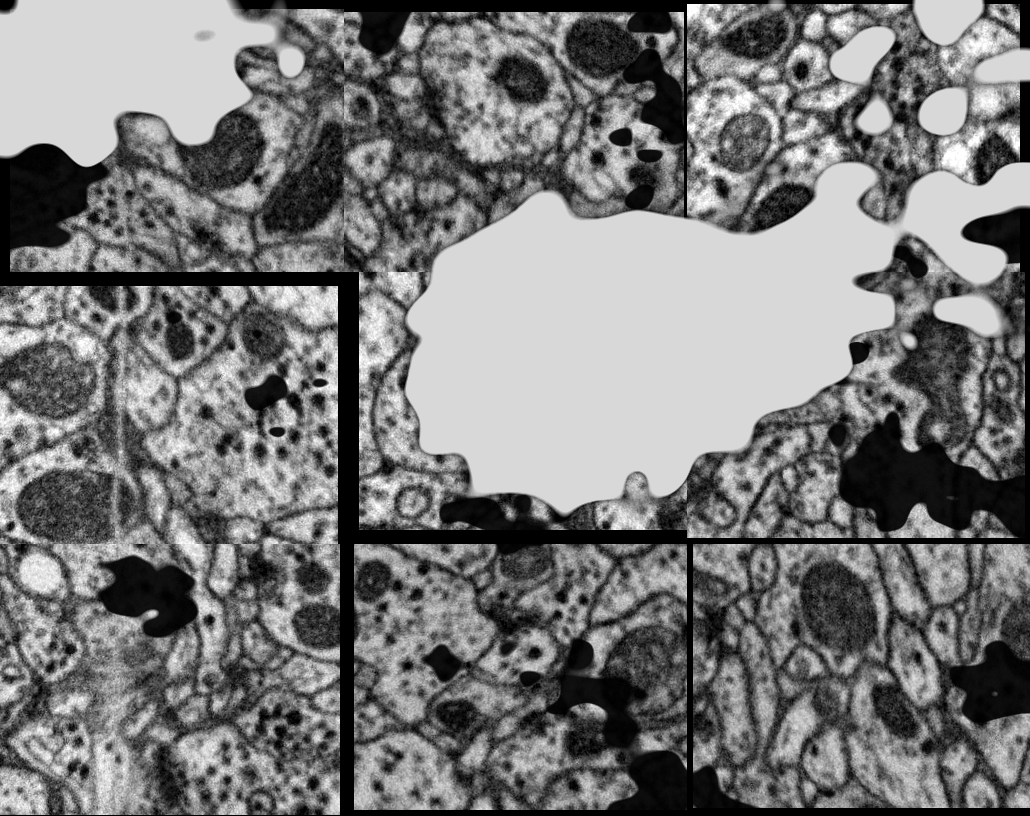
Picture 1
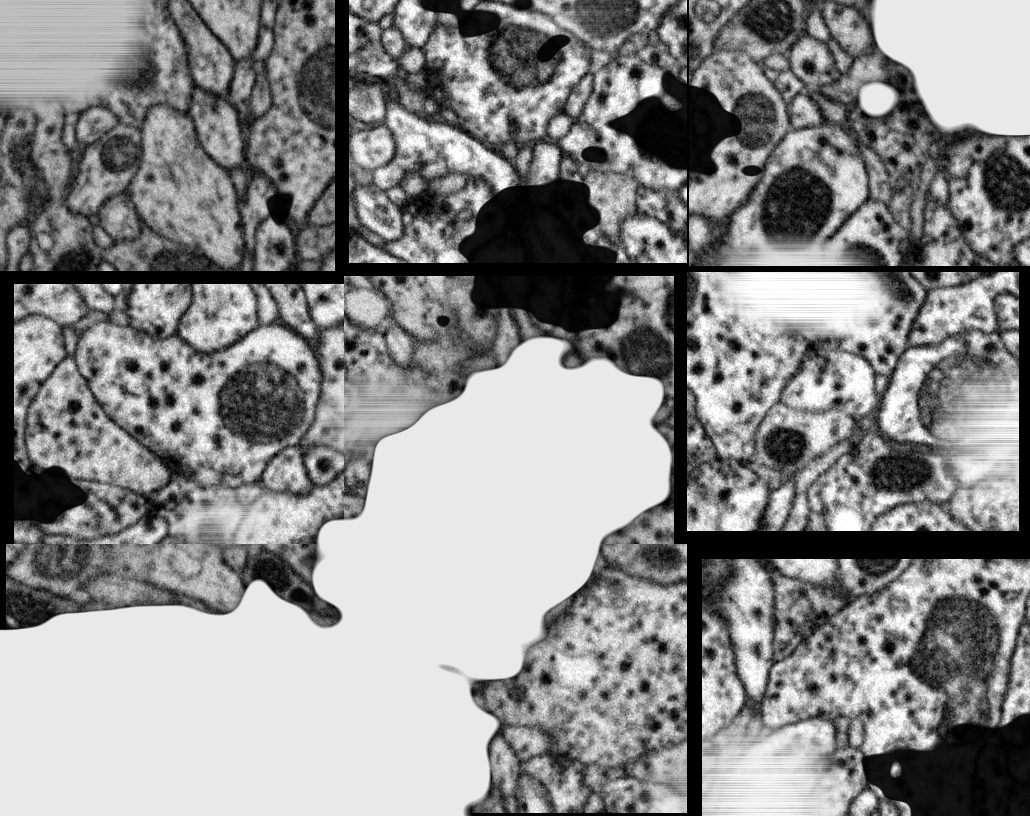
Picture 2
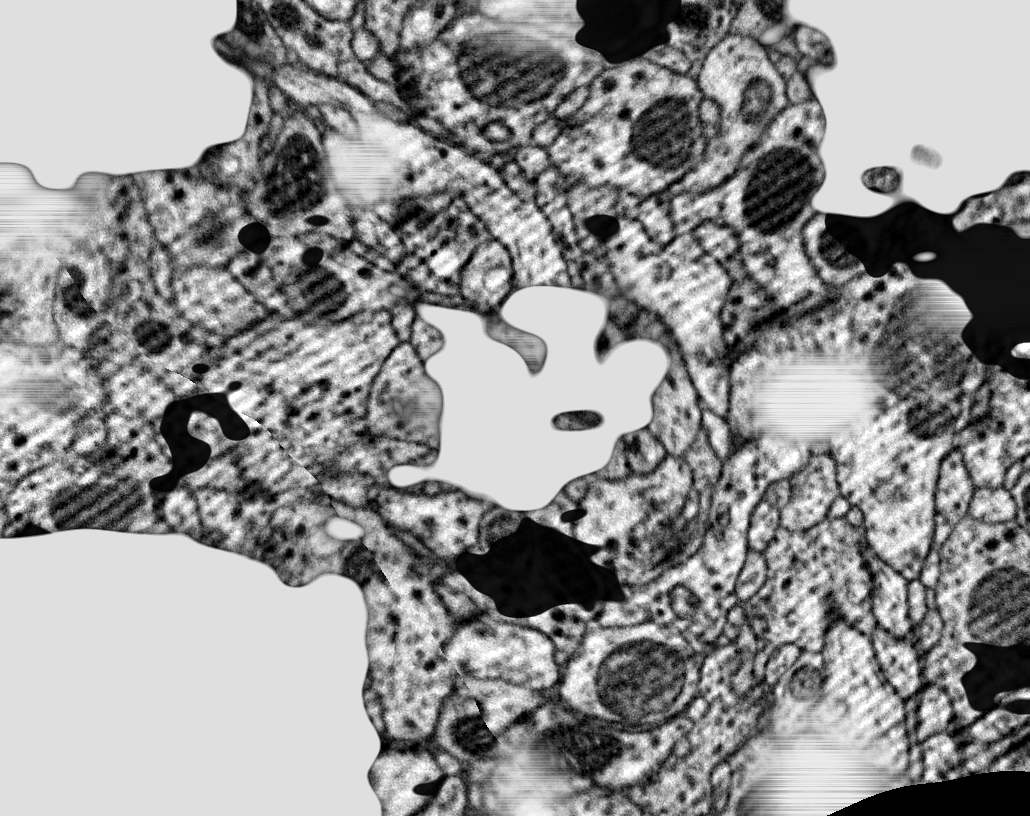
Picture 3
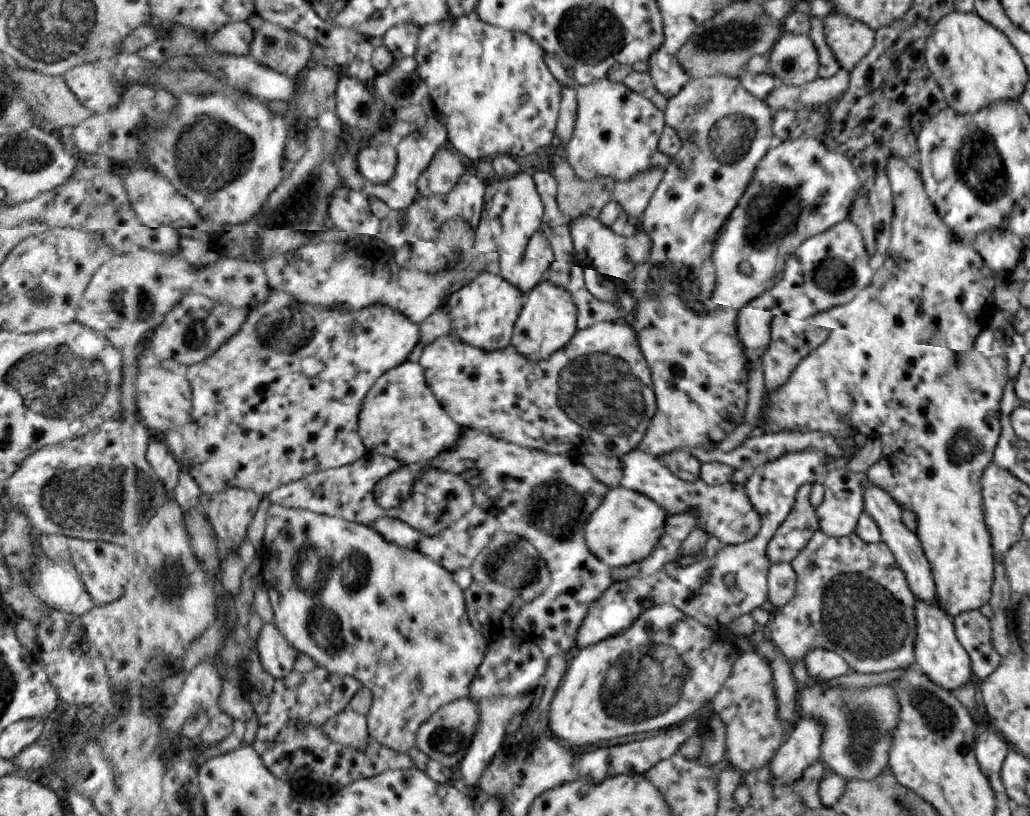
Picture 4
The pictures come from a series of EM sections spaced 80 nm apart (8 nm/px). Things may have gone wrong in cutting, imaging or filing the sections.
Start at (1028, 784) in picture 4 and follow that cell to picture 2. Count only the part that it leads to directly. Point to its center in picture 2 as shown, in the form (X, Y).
(274, 246)

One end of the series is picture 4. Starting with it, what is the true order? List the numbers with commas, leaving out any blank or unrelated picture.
4, 1, 2, 3

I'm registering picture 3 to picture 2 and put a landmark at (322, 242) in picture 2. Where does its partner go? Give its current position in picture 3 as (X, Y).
(994, 758)

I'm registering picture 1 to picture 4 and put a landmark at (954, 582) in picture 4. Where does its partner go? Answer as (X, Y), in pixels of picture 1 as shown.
(930, 577)

